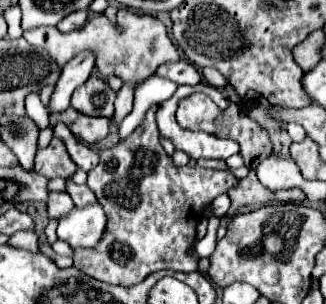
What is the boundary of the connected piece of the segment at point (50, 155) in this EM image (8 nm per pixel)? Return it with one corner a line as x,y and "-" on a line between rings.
56,137
50,141
50,145
46,149
36,153
34,167
36,167
36,171
40,171
48,179
54,179
54,177
68,179
78,169
76,163
70,159
64,143

